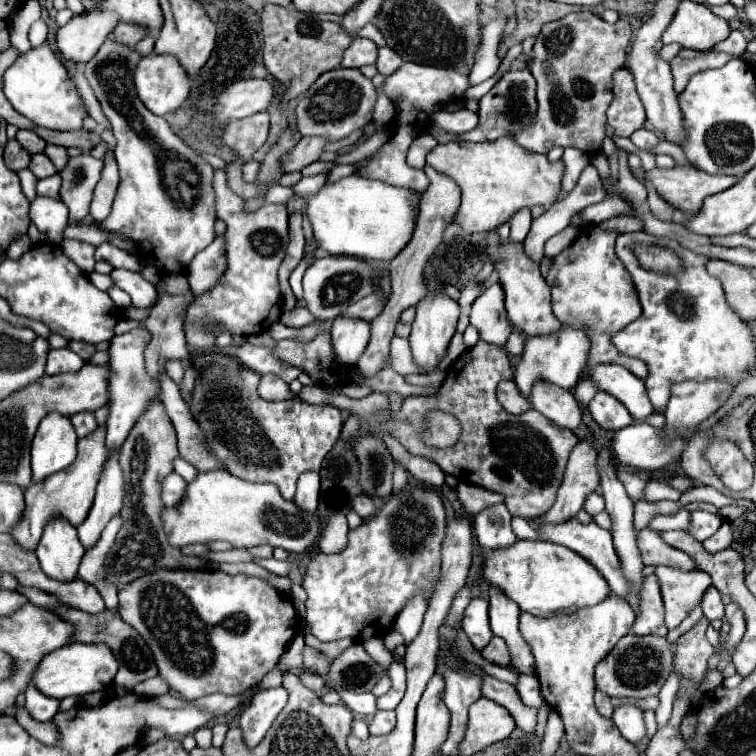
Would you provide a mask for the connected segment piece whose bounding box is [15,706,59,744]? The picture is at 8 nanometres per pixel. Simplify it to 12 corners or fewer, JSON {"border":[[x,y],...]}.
{"border":[[15,706],[17,722],[43,744],[57,744],[53,722],[37,722],[23,706]]}

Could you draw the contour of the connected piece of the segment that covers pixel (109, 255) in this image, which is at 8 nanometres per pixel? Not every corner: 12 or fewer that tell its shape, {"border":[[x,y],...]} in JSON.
{"border":[[109,242],[97,246],[95,260],[113,268],[139,272],[143,268],[135,254]]}

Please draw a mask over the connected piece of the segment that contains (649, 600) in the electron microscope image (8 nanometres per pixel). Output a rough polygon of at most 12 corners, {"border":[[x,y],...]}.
{"border":[[653,574],[639,588],[637,636],[667,634],[661,590]]}

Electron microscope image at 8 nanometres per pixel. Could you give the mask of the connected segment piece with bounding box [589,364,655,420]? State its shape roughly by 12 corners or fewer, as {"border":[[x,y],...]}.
{"border":[[617,364],[589,372],[635,420],[655,414],[643,380]]}

